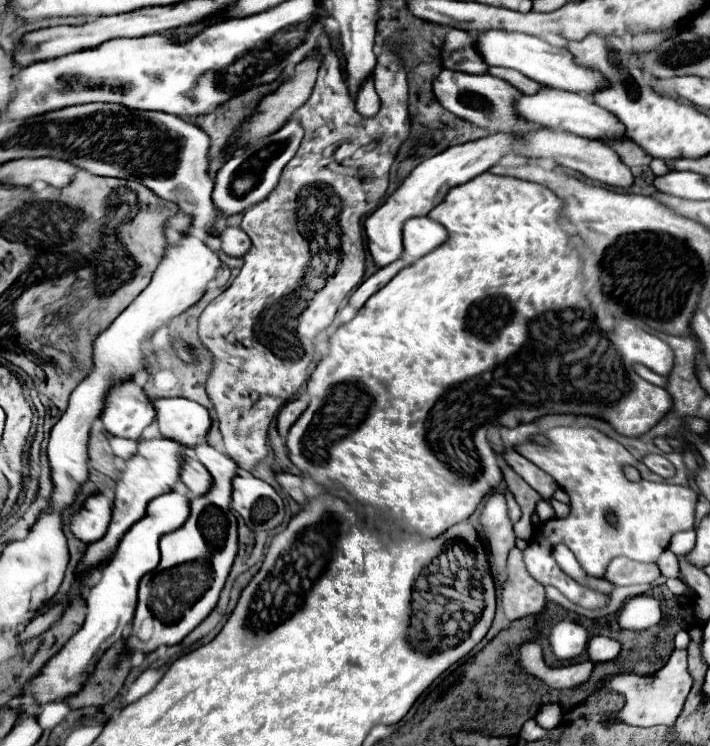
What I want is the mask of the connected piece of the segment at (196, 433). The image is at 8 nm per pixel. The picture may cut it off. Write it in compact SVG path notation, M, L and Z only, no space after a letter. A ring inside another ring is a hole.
M152 399L156 409L158 429L164 437L174 439L186 447L202 441L210 429L208 411L188 399Z

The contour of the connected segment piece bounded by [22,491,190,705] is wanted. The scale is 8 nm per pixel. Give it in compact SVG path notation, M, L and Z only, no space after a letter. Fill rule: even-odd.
M184 491L164 493L148 503L148 511L144 519L134 523L132 529L122 537L112 559L102 569L102 579L90 589L86 597L88 613L82 629L74 637L70 637L70 641L42 667L40 675L26 681L22 689L22 697L32 699L36 705L46 705L46 703L62 701L70 695L76 695L84 687L84 683L96 669L96 663L100 661L100 657L122 639L124 627L132 621L134 609L136 609L138 583L148 571L152 571L160 563L160 549L158 549L160 537L180 529L180 525L184 525L184 521L188 519L188 513L190 513L190 497ZM38 685L44 685L48 691L54 687L52 701L50 697L48 699L38 697L38 691L40 691Z

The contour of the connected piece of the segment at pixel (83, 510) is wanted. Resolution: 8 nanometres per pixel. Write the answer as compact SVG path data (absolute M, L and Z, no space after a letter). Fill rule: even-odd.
M104 493L90 495L84 505L70 517L70 531L84 543L98 541L106 535L112 515L112 501Z

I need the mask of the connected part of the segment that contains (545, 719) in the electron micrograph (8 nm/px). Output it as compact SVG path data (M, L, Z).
M544 705L540 709L540 713L536 715L536 721L540 727L552 727L552 725L556 727L562 721L562 717L564 717L564 713L558 705Z

